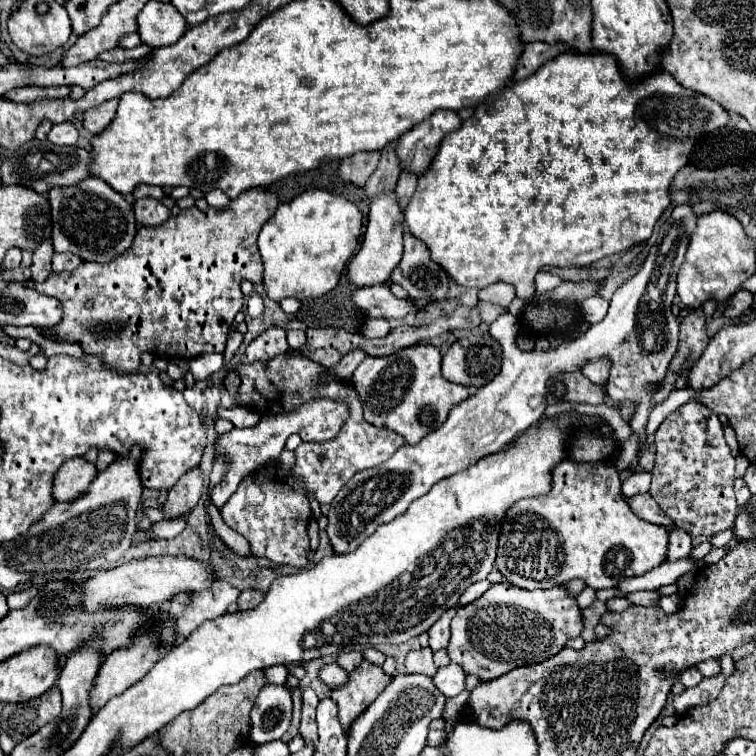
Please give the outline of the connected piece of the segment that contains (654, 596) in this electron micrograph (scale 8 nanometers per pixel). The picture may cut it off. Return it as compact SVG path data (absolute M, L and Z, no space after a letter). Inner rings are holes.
M630 592L626 594L626 600L630 604L640 604L640 606L656 606L660 594L658 592Z

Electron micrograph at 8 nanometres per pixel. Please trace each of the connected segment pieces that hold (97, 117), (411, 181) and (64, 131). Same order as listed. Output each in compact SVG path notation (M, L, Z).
M106 100L102 106L86 110L84 112L86 130L90 130L92 134L104 132L112 124L112 120L116 116L116 110L118 110L118 100Z
M402 172L400 174L400 180L396 184L396 198L398 198L398 204L400 204L400 210L404 212L412 194L414 194L414 188L416 188L416 176L410 174L410 172Z
M72 122L54 124L48 134L48 140L56 146L74 146L78 142L78 138L80 138L80 134Z

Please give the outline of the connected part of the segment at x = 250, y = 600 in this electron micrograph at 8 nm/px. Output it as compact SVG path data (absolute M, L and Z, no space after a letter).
M246 590L238 598L238 606L240 606L242 612L246 612L246 610L252 610L254 606L258 606L262 600L264 600L262 592L258 592L258 590Z

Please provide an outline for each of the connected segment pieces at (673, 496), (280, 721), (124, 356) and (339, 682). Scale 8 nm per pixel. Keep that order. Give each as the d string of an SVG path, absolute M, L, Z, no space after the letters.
M698 402L674 410L654 434L656 464L650 496L676 528L690 536L716 536L732 528L738 512L734 498L734 456L724 440L718 416Z
M276 684L264 686L250 712L252 720L250 740L256 742L280 740L290 726L290 718L292 718L290 690L286 686L276 686Z
M248 190L248 192L242 192L238 198L232 200L232 204L228 208L212 208L208 206L206 210L200 210L196 206L188 208L188 210L182 210L176 218L170 216L164 224L160 226L140 226L138 232L136 232L136 238L132 242L132 246L122 252L122 256L114 258L112 262L108 264L96 264L96 262L82 262L76 270L70 270L70 272L52 272L44 282L36 282L36 292L44 294L44 296L52 296L56 300L60 300L62 304L62 320L56 324L56 326L50 326L46 328L50 332L50 336L54 336L52 340L56 342L66 342L66 344L78 344L86 354L92 354L92 356L98 356L104 364L104 368L108 370L114 370L118 374L136 374L138 368L140 368L140 356L144 352L148 354L154 354L158 358L170 358L170 360L176 360L176 358L186 358L186 360L192 360L200 354L208 354L208 352L224 352L224 346L226 346L226 336L228 336L228 328L230 324L234 322L234 316L242 310L242 304L244 304L244 294L240 290L240 284L242 280L250 280L250 282L262 282L262 274L264 274L264 268L262 268L262 260L260 260L260 254L258 254L258 246L256 246L256 238L258 238L258 232L260 228L268 222L268 218L274 214L278 206L278 198L270 192L264 192L264 190Z
M328 664L320 670L320 678L326 686L330 686L332 690L338 690L342 686L346 686L348 682L348 672L344 668L340 668L338 664Z

